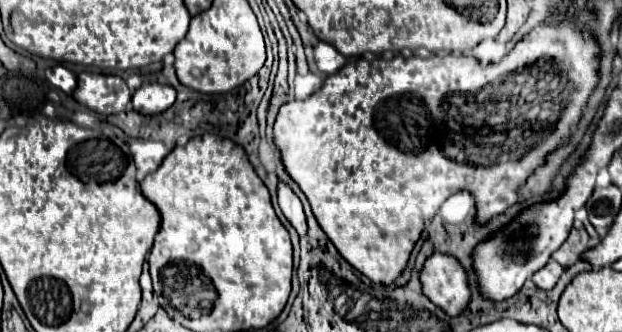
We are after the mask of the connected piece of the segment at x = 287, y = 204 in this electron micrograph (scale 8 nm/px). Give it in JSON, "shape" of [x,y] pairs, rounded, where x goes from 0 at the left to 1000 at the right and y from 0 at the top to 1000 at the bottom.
{"shape":[[[449,545],[449,623],[452,623],[455,648],[461,654],[461,666],[474,684],[474,696],[481,708],[490,708],[494,702],[494,666],[490,666],[487,617],[484,617],[481,593],[455,545]]]}

